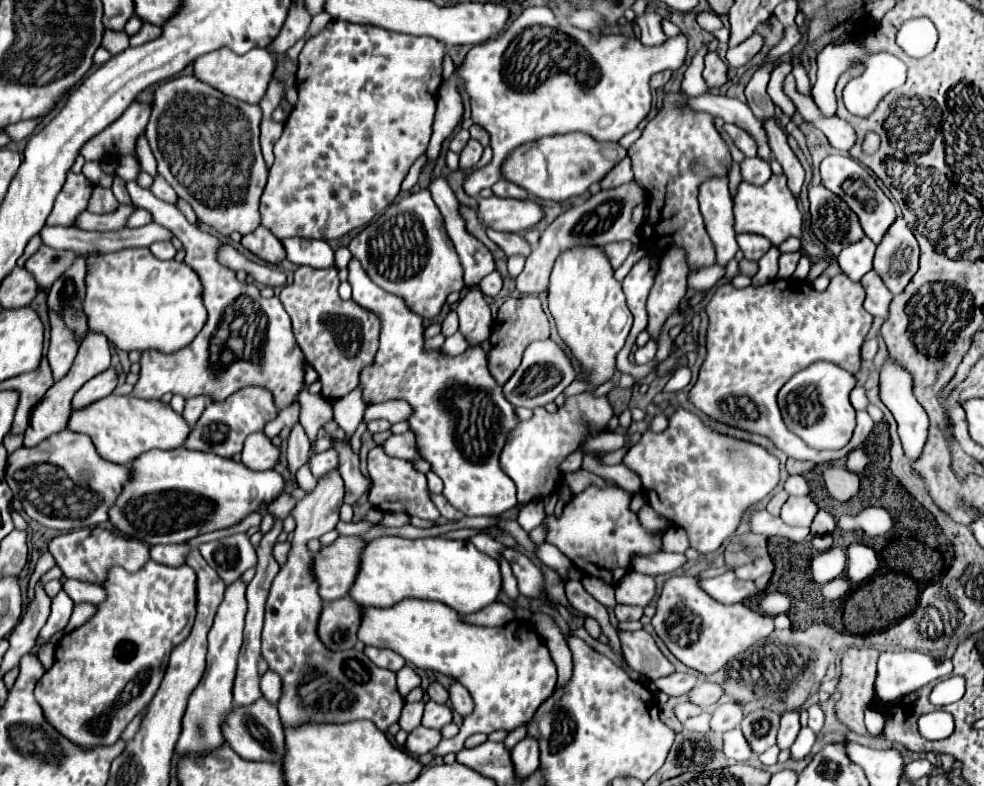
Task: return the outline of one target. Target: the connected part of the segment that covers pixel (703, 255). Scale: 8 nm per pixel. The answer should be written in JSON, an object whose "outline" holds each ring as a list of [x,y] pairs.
{"outline":[[[670,93],[664,99],[662,113],[656,115],[644,127],[640,139],[636,139],[630,145],[628,155],[632,159],[634,179],[646,189],[646,199],[648,199],[648,205],[650,205],[650,215],[642,225],[642,237],[644,237],[644,243],[648,245],[650,253],[644,259],[640,259],[622,281],[622,289],[624,289],[624,295],[626,295],[626,305],[630,309],[630,313],[634,315],[634,325],[630,329],[626,345],[622,347],[622,351],[616,357],[616,367],[618,367],[620,373],[632,375],[637,382],[644,379],[659,362],[669,356],[672,339],[668,331],[674,325],[682,325],[684,317],[686,317],[684,309],[680,307],[678,311],[674,311],[666,319],[666,323],[664,323],[664,327],[660,331],[656,357],[650,362],[649,366],[642,367],[642,365],[632,365],[630,363],[628,355],[630,355],[630,351],[634,347],[636,335],[640,331],[644,331],[646,325],[648,325],[646,299],[648,299],[650,287],[654,285],[654,279],[656,279],[656,273],[658,273],[658,267],[660,267],[660,257],[668,247],[678,245],[678,247],[686,249],[690,269],[716,263],[714,245],[712,245],[712,241],[710,241],[710,237],[706,233],[704,219],[702,219],[700,209],[698,209],[698,185],[704,179],[712,177],[712,175],[728,175],[732,157],[730,157],[730,151],[728,151],[724,139],[716,131],[712,117],[706,115],[706,113],[690,111],[684,105],[684,99],[682,99],[680,93]]]}

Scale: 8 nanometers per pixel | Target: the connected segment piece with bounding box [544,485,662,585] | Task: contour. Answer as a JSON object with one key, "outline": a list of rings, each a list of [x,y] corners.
{"outline":[[[588,487],[584,493],[574,495],[574,499],[564,507],[560,517],[546,517],[548,527],[546,543],[556,545],[574,565],[586,571],[590,577],[598,577],[610,585],[616,585],[618,579],[630,569],[630,561],[638,553],[660,551],[662,541],[654,533],[648,533],[640,523],[636,513],[628,509],[632,495],[620,487]]]}

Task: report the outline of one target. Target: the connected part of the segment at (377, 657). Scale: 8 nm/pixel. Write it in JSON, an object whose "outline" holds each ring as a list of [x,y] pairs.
{"outline":[[[364,647],[364,653],[372,663],[376,663],[382,669],[388,669],[388,671],[396,673],[396,671],[400,671],[404,667],[404,659],[400,655],[396,655],[394,651],[390,651],[390,649],[382,651],[378,647]]]}

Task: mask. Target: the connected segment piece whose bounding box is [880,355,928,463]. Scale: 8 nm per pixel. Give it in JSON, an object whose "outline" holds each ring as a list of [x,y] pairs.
{"outline":[[[890,355],[884,361],[884,365],[880,367],[880,399],[892,411],[894,419],[898,421],[898,433],[900,433],[906,457],[910,459],[910,463],[918,461],[922,455],[922,449],[926,445],[926,439],[928,439],[928,415],[926,415],[924,407],[918,403],[918,399],[914,397],[912,375]]]}

